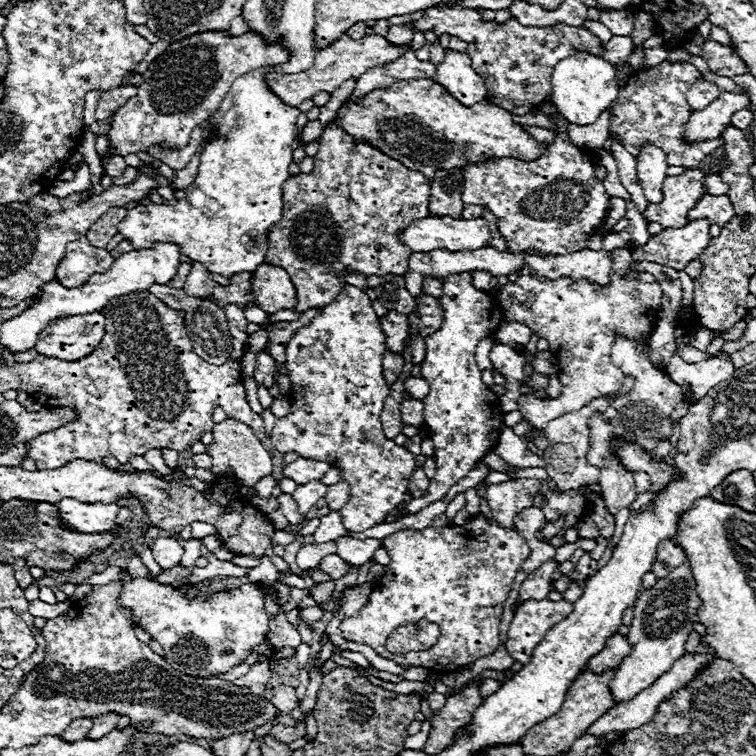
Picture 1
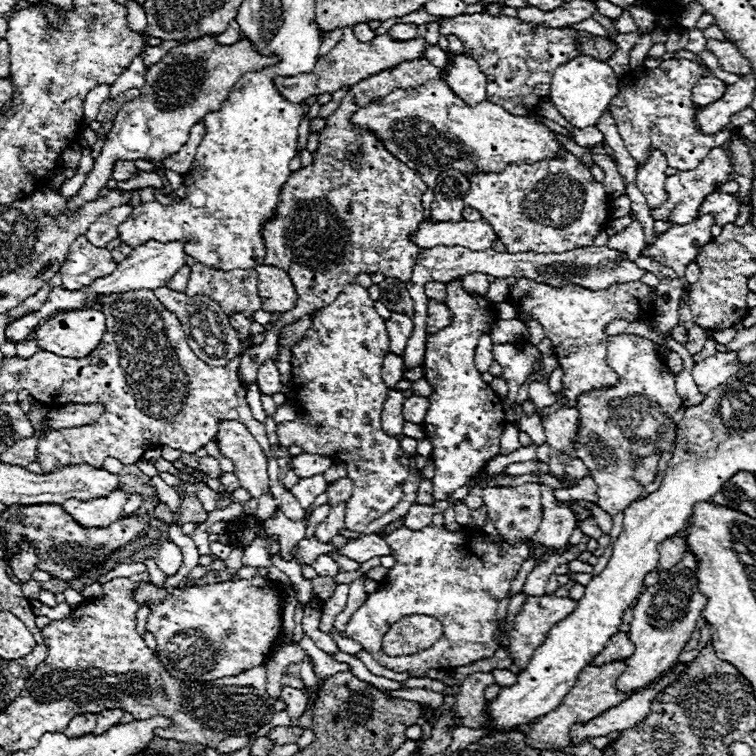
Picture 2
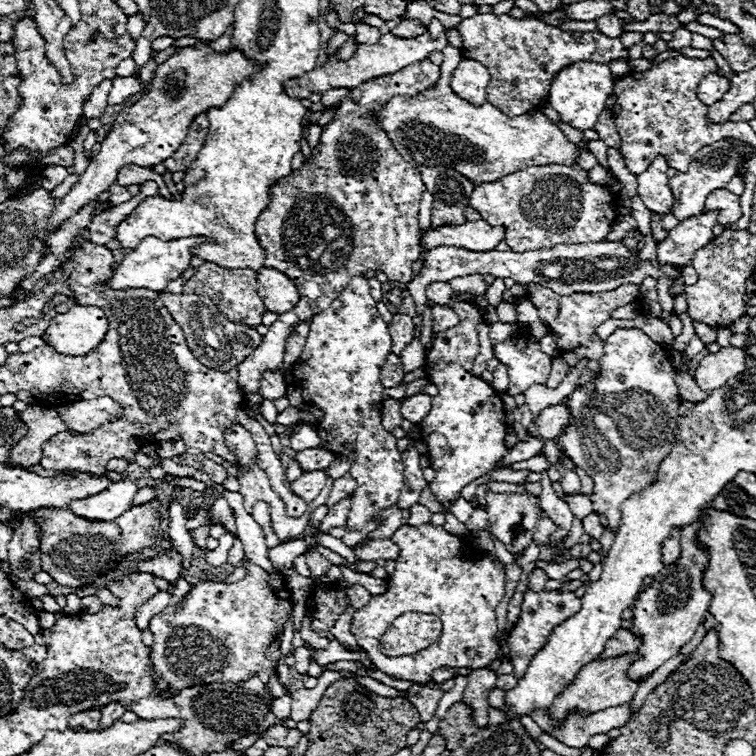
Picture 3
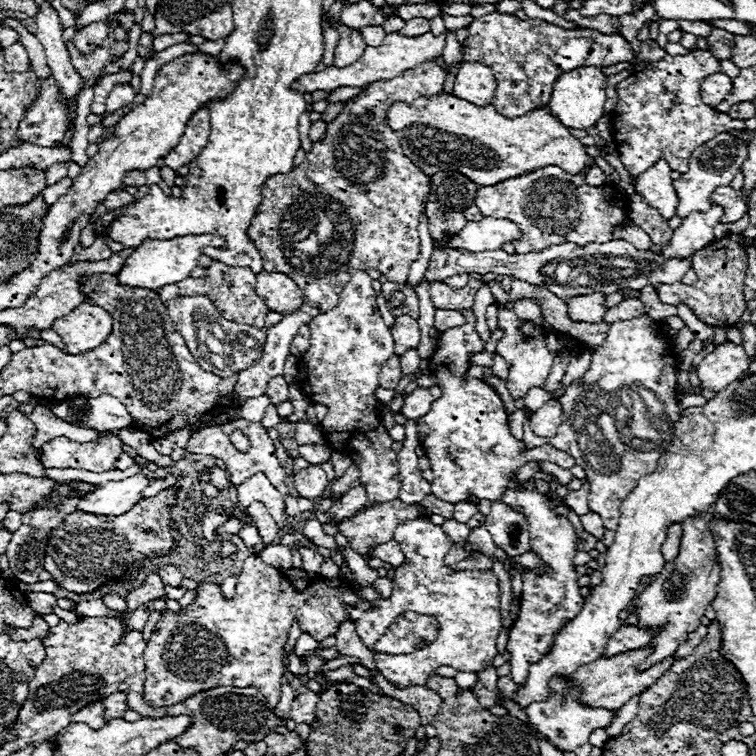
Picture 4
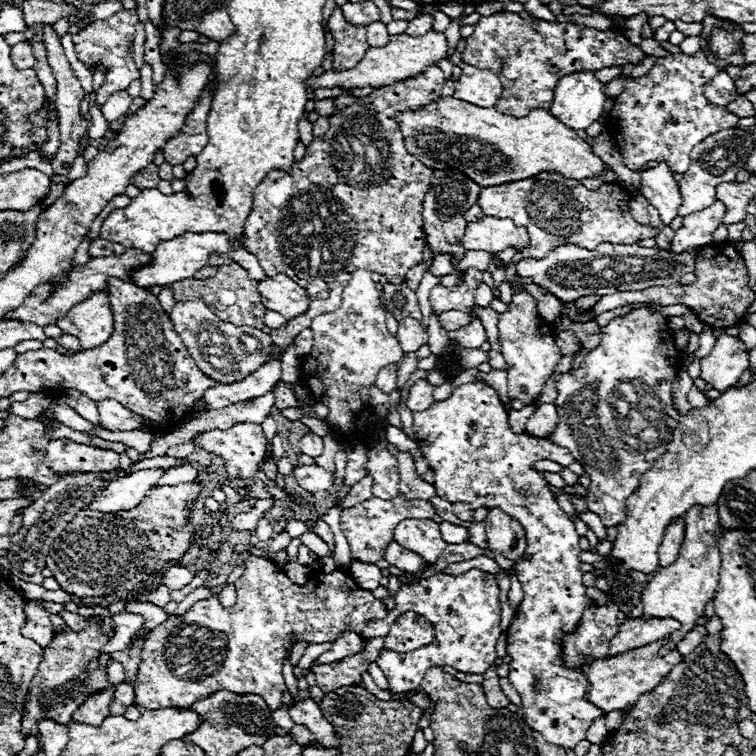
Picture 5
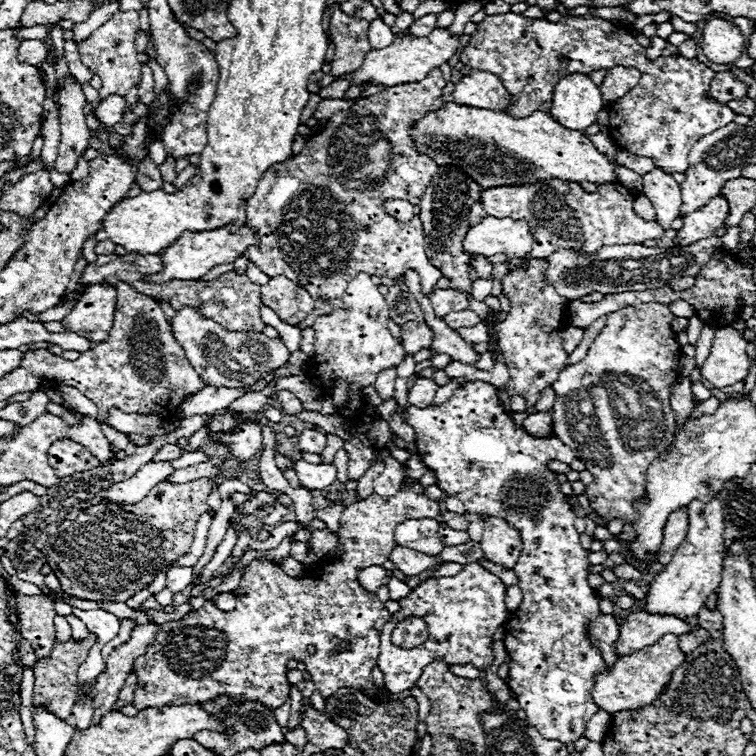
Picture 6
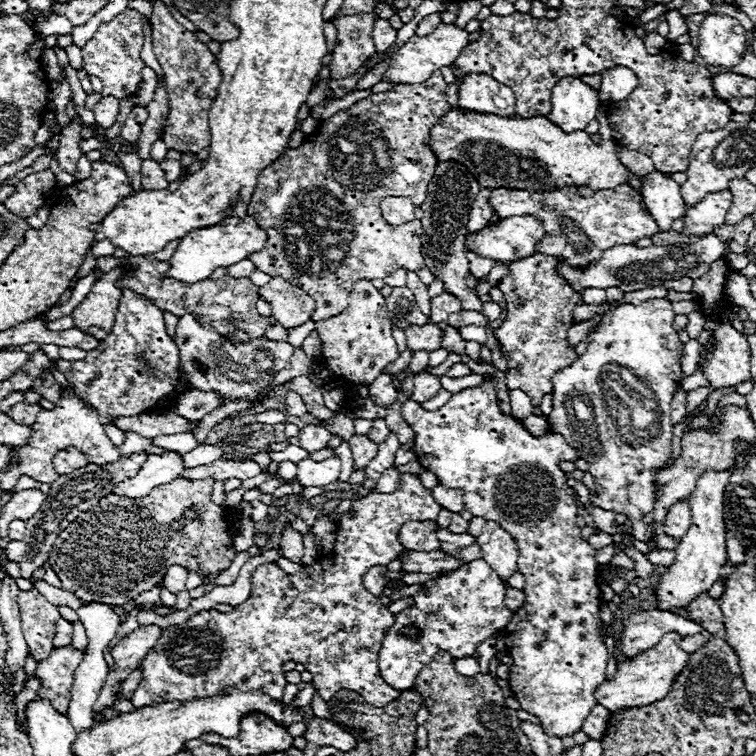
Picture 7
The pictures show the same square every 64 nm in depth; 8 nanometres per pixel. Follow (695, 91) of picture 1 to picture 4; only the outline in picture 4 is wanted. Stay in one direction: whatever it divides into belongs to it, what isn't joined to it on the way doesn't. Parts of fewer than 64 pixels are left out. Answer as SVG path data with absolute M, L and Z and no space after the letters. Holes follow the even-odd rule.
M718 72L712 76L706 76L702 86L700 86L700 96L704 100L704 104L712 106L712 104L720 104L720 100L724 100L724 96L732 90L732 80Z

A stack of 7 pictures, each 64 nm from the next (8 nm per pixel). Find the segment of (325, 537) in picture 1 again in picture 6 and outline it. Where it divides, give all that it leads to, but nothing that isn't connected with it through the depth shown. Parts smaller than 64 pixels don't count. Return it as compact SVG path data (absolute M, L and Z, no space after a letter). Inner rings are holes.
M382 464L370 466L370 470L366 472L366 476L358 480L356 492L358 492L358 498L360 498L360 500L364 500L368 494L372 494L372 492L374 492L374 490L372 490L372 482L374 482L374 478L380 474L380 468L382 468Z

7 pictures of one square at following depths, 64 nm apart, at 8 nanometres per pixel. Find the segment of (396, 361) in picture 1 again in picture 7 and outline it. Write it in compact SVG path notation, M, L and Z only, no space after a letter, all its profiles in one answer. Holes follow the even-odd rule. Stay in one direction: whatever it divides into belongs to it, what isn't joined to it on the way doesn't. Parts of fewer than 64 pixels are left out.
M380 374L376 378L376 382L370 384L370 396L376 404L380 406L390 406L396 402L396 388L394 388L394 382L392 382L392 374Z

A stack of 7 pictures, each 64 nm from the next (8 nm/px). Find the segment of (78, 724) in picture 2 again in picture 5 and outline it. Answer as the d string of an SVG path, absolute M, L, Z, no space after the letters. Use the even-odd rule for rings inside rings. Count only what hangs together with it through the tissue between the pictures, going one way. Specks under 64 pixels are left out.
M104 690L96 696L90 696L84 706L80 706L76 712L74 712L74 720L76 722L86 722L86 724L92 724L92 726L100 726L102 720L108 716L108 708L110 708L110 702L112 702L112 694L114 690Z

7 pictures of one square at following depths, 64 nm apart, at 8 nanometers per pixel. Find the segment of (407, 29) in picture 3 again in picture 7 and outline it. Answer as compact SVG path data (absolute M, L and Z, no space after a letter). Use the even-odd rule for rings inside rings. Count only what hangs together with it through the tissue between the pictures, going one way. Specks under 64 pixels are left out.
M434 12L434 14L428 14L426 18L420 20L418 28L416 28L416 36L428 36L436 30L436 24L440 24L440 12Z

